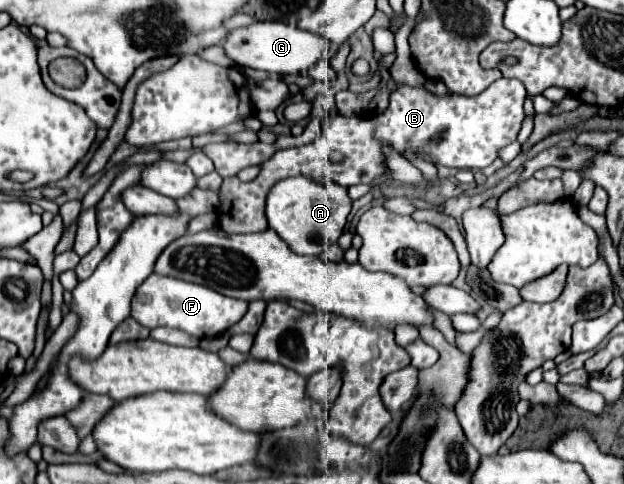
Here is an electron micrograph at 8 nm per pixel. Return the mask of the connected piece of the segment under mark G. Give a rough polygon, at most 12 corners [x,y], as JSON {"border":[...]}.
{"border":[[287,23],[231,31],[241,67],[299,75],[339,45]]}

